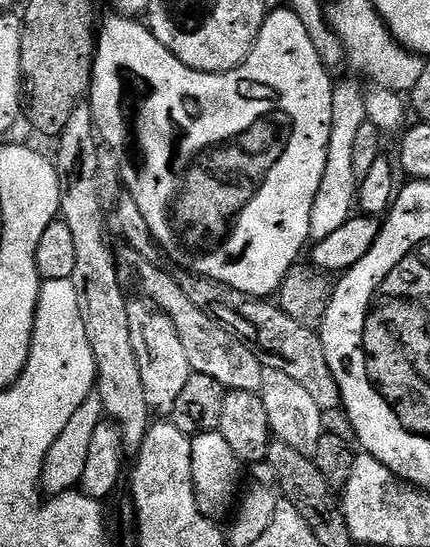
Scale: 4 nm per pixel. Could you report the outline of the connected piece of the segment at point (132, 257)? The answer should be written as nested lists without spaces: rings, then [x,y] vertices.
[[[122,251],[119,255],[120,266],[133,274],[133,279],[141,290],[138,292],[154,303],[163,314],[171,317],[179,339],[183,341],[183,349],[187,352],[187,361],[191,361],[193,372],[219,381],[219,385],[223,385],[226,391],[260,392],[265,368],[257,359],[256,351],[242,339],[234,337],[216,319],[203,313],[203,309],[195,309],[195,305],[191,305],[191,300],[187,298],[187,293],[183,293],[180,282],[176,278],[172,279],[167,272],[160,271],[162,268],[158,264],[148,263],[142,255],[134,251]]]

